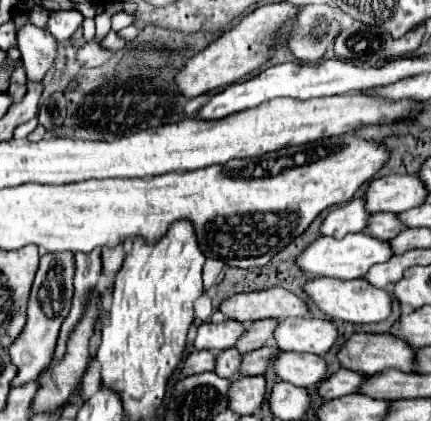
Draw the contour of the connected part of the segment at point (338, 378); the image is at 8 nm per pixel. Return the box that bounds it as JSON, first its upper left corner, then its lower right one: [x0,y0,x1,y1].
[319,368,367,400]

